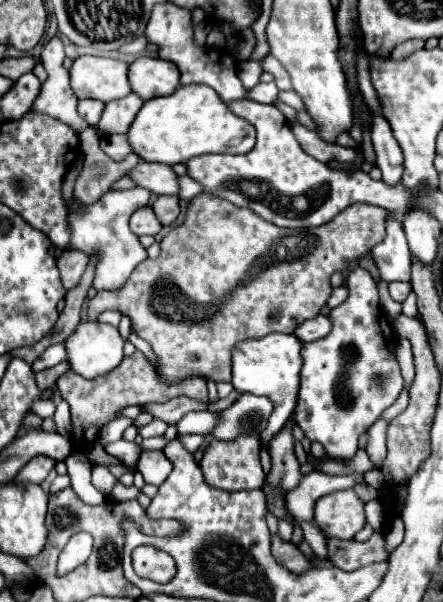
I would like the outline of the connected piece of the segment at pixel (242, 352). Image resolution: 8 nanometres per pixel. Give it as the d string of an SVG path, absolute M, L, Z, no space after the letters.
M270 334L258 340L244 340L234 348L232 356L232 386L240 392L262 394L274 402L274 416L268 422L268 428L262 432L262 446L268 448L270 438L288 422L294 414L300 388L300 370L302 370L302 342L294 334Z

